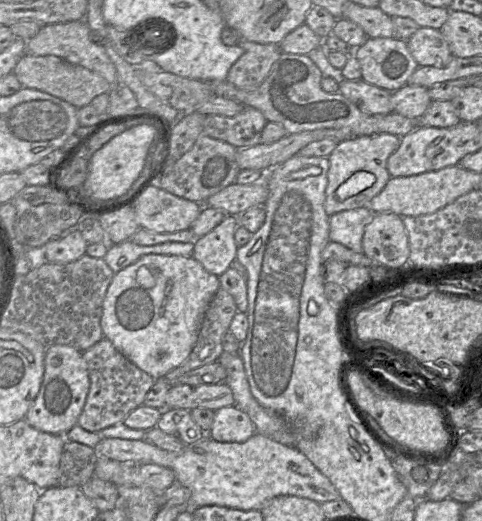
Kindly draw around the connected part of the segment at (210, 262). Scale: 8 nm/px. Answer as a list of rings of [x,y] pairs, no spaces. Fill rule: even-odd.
[[[226,217],[209,233],[196,238],[192,257],[202,264],[208,272],[220,276],[236,259],[237,245],[234,234],[238,218]]]

